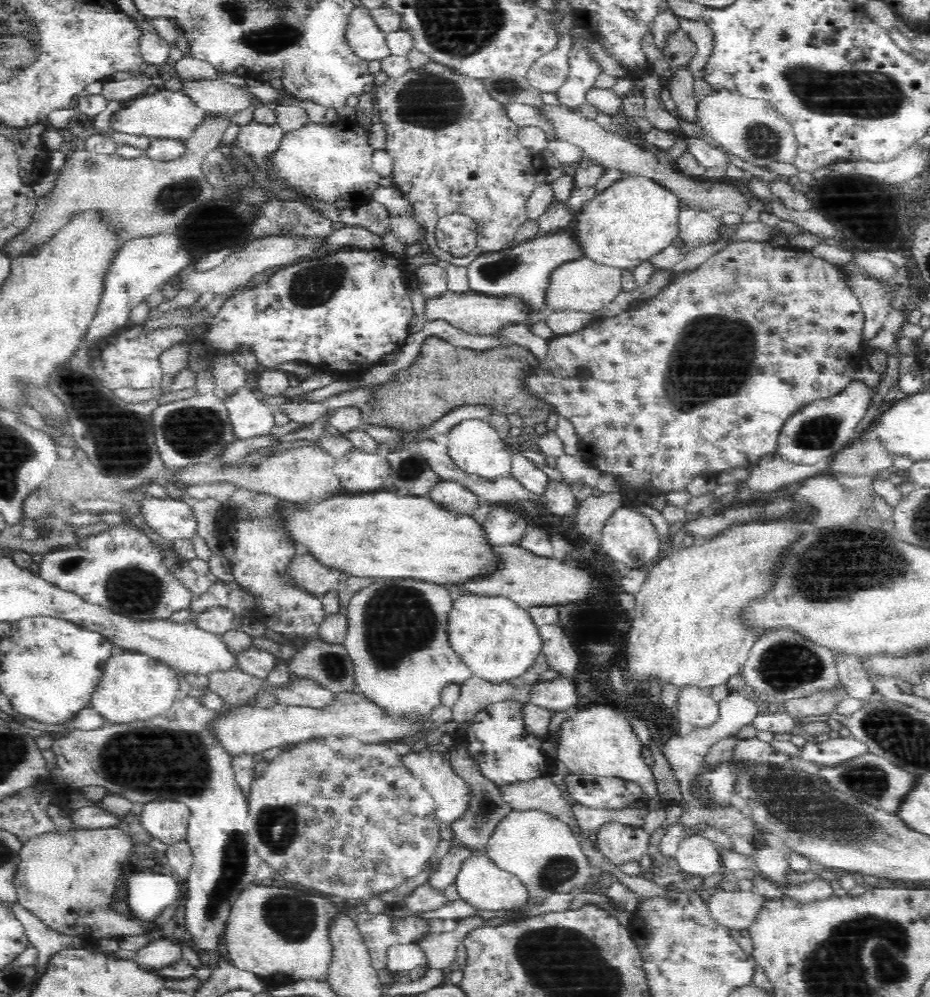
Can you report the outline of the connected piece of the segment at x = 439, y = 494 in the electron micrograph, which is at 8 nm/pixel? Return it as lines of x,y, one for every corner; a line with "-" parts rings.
440,480
428,496
454,512
471,513
478,507
478,495
458,481

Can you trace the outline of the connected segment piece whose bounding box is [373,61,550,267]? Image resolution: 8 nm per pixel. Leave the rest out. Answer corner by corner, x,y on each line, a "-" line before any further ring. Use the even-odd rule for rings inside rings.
431,61
420,69
412,69
404,76
397,76
396,78
388,77
384,83
378,85
373,90
373,94
374,100
376,101
376,108
378,108
378,118
380,118
380,122
382,122
382,126
384,126
384,132
386,132
385,151
392,157
392,184
413,204
414,210
416,211
415,221
425,227
423,237
436,258
442,260
442,262
450,262
450,264
454,266
466,267
474,258
481,254
498,252
516,244
515,235
522,224
528,219
527,202
530,195
537,186
548,183
546,176
548,176
548,172
550,172
550,167
546,164
541,151
535,152
533,149
526,148
520,144
520,141
517,139
519,126
509,117
506,105
497,102
490,93
488,93
488,89
485,87
483,80
460,74
455,69
449,68
444,64
-
451,214
466,215
474,221
476,244
474,250
471,250
466,256
453,257
437,245
437,239
435,238
437,222
442,217

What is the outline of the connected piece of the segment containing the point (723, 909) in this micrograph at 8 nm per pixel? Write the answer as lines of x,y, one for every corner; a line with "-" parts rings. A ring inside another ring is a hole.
718,887
709,899
710,915
731,929
749,928
758,920
770,898
758,891
725,891

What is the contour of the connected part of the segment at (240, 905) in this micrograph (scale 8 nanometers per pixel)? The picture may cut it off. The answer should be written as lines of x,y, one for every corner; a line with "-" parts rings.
252,884
240,892
225,924
229,959
236,968
261,978
327,980
332,958
328,922
338,909
320,895
310,896
288,887

